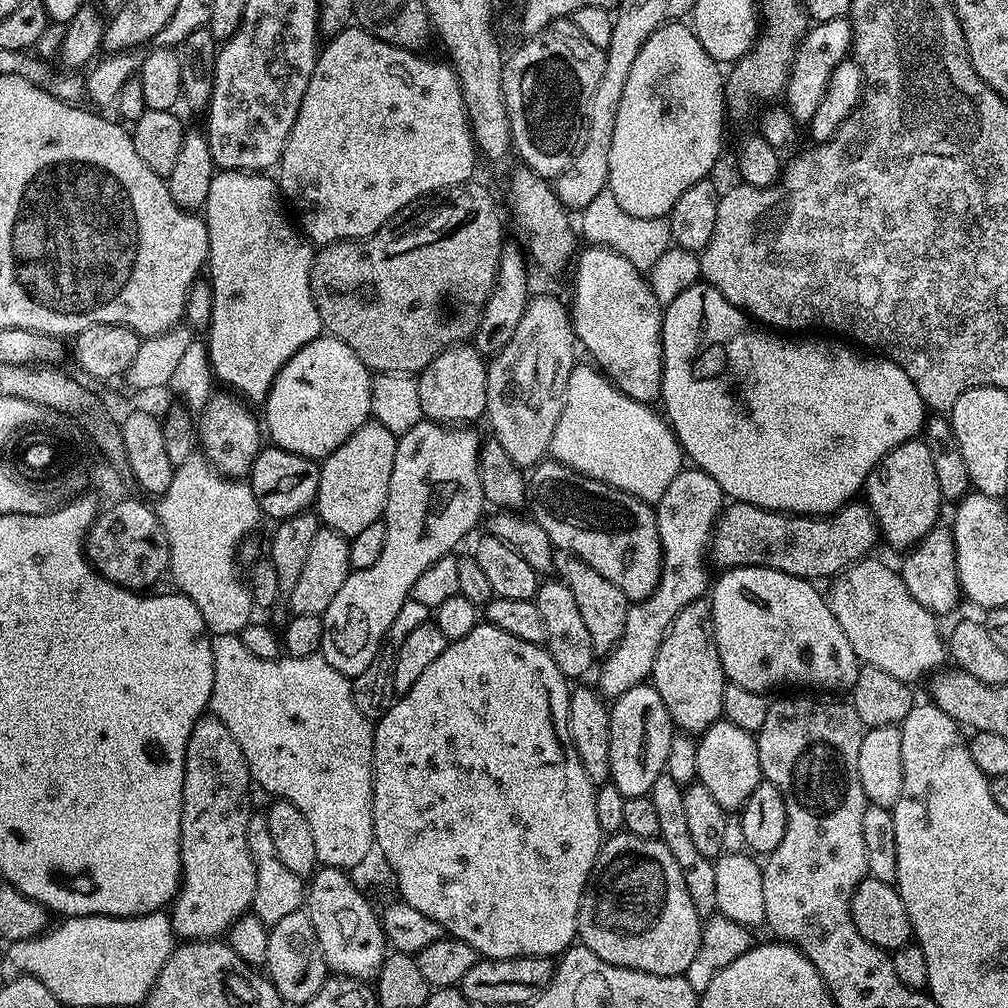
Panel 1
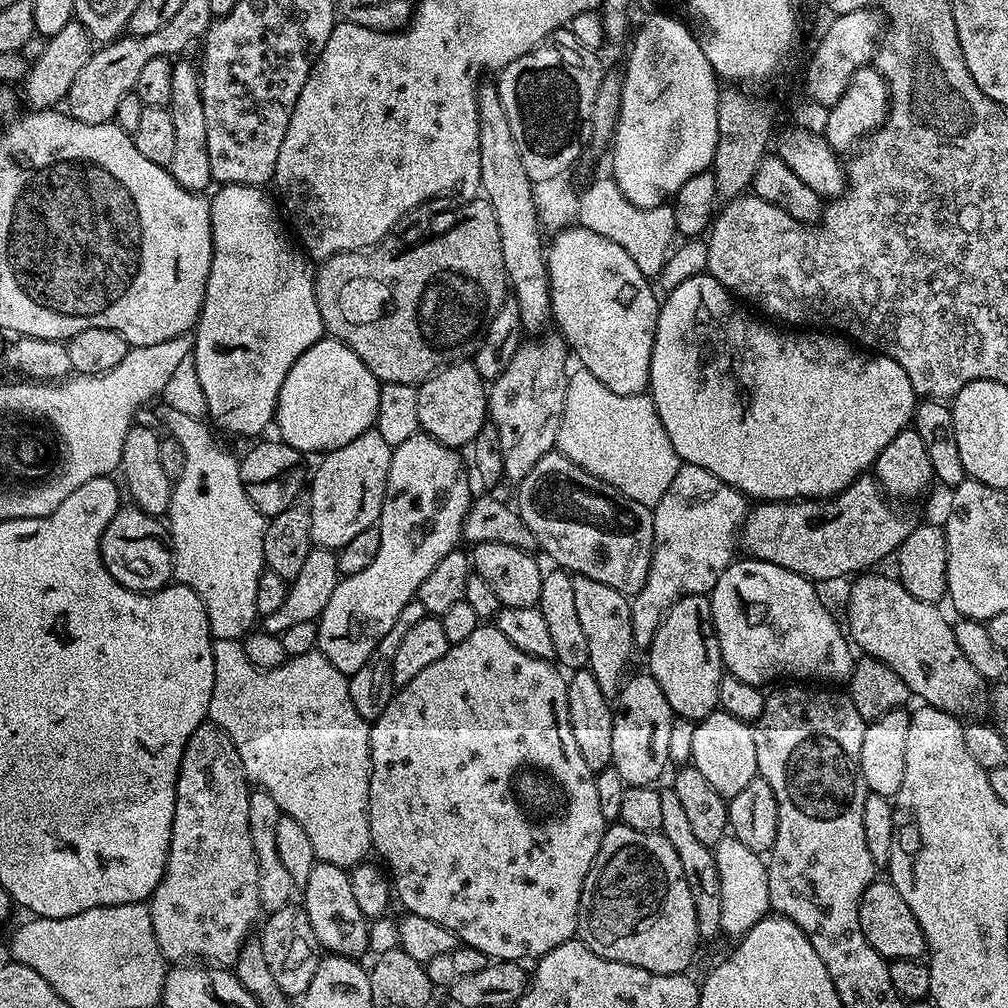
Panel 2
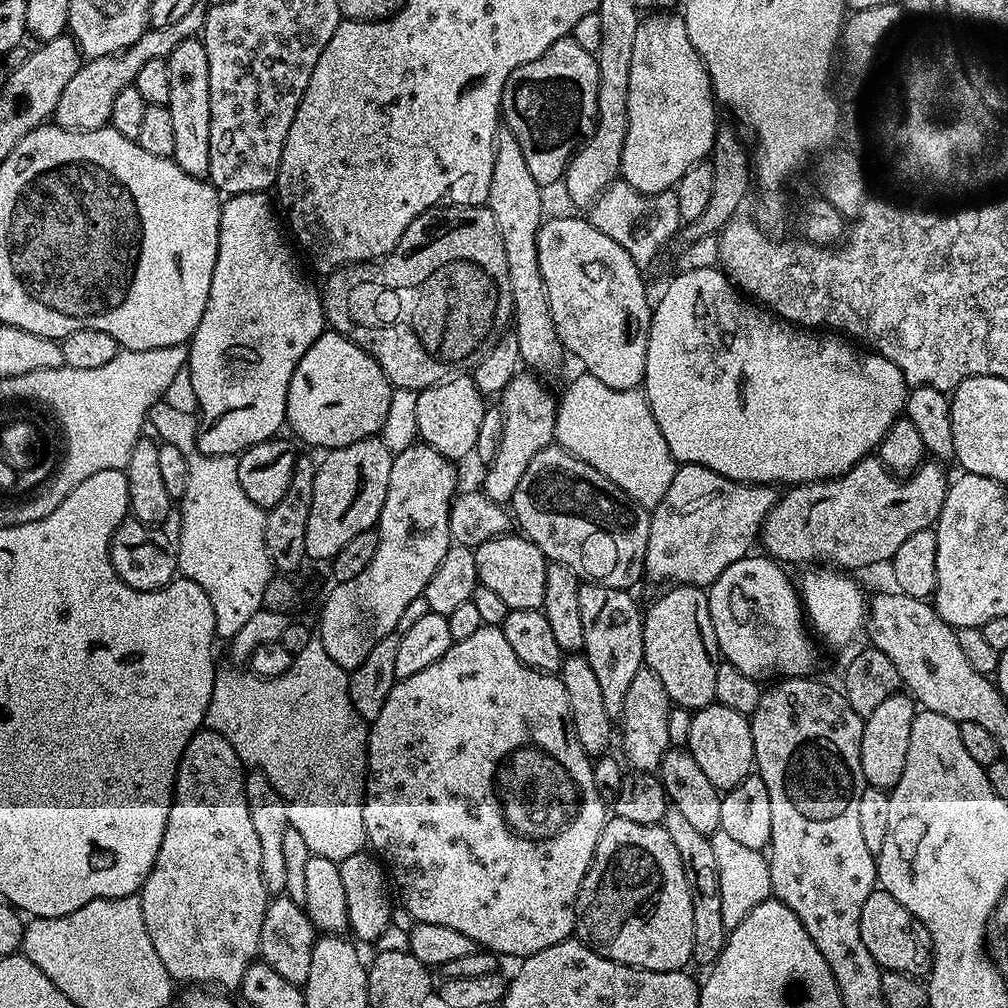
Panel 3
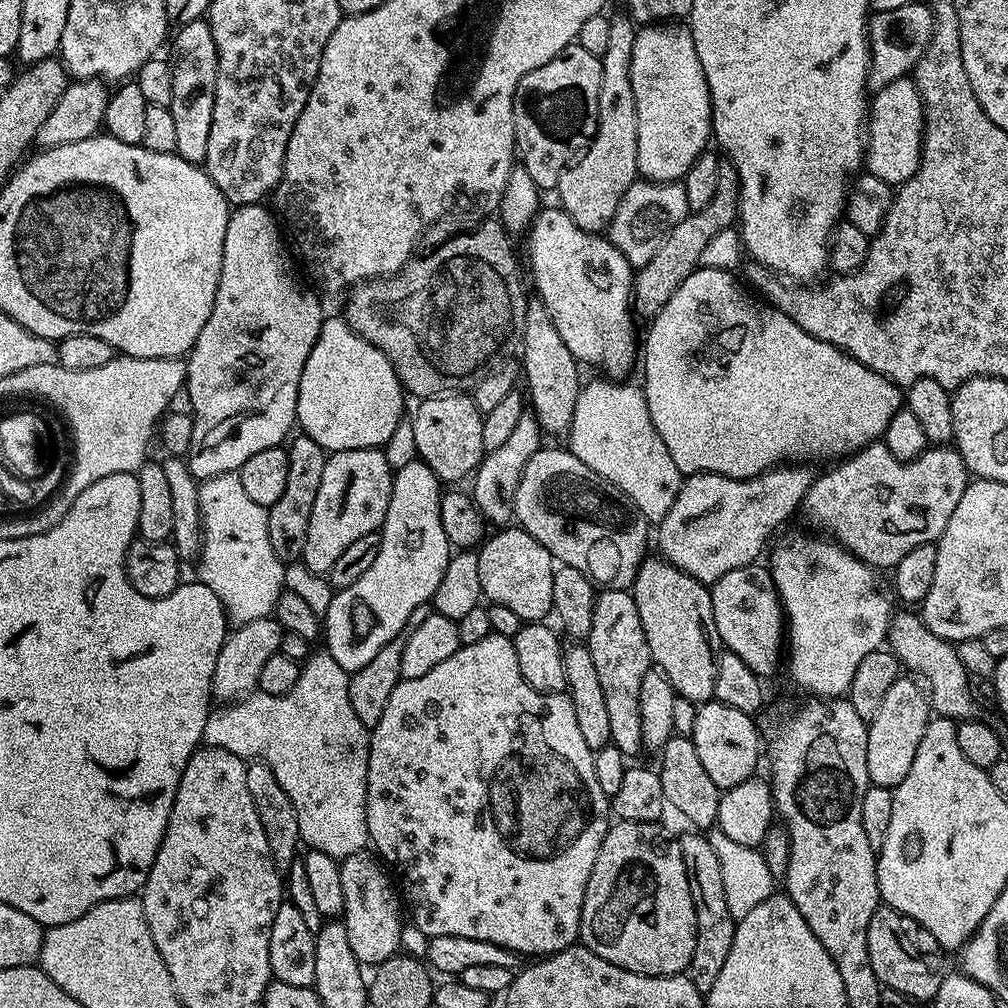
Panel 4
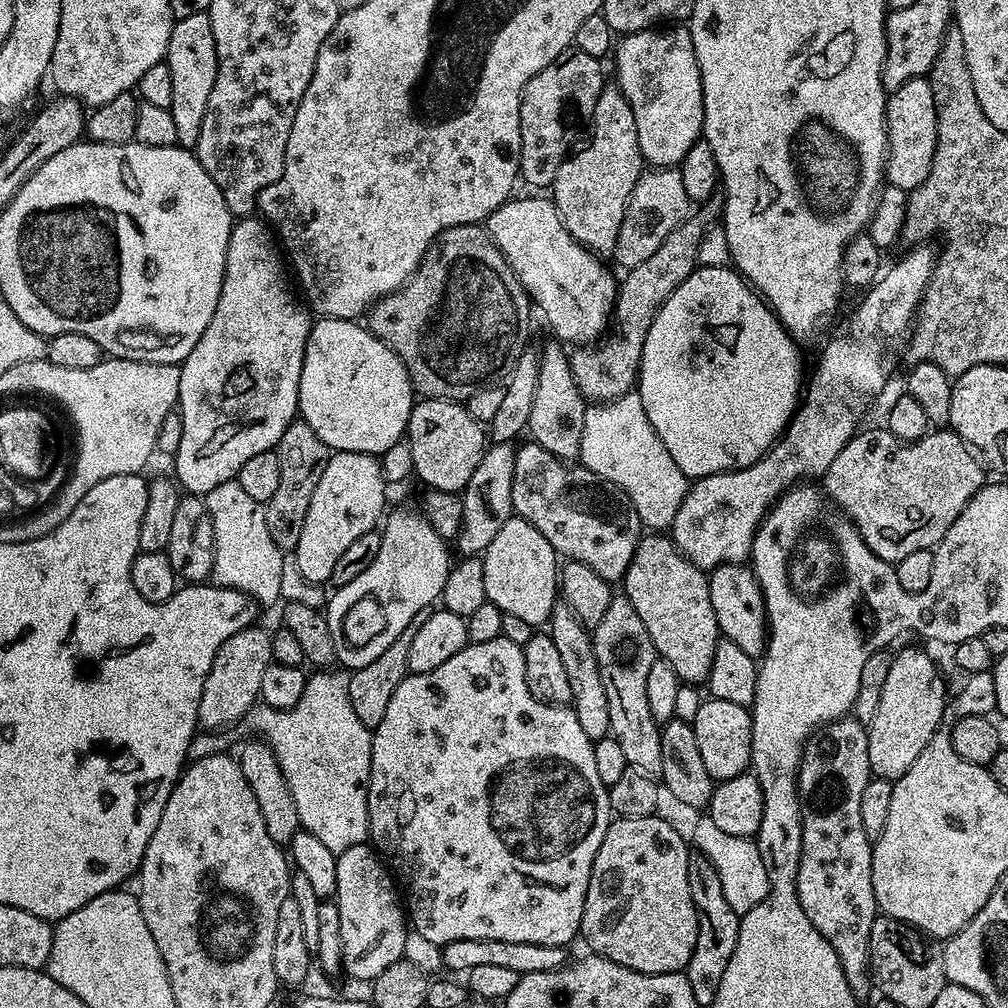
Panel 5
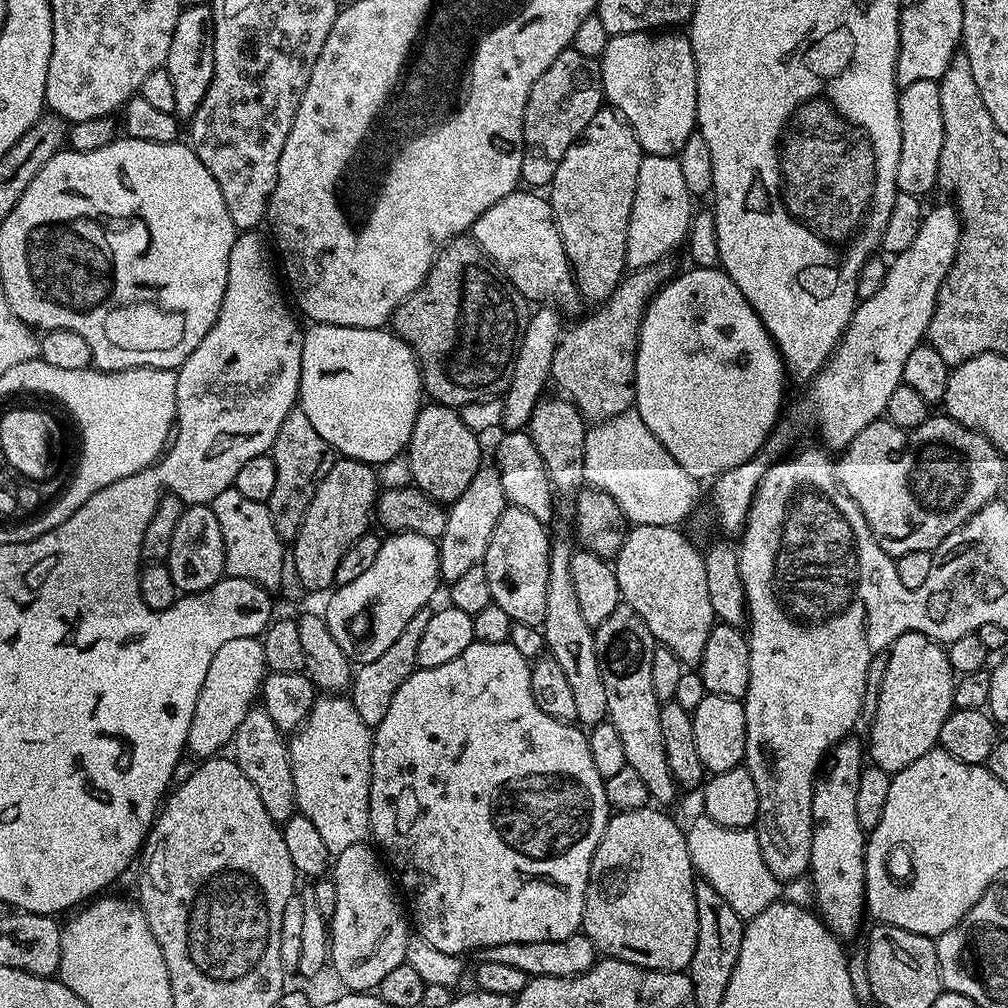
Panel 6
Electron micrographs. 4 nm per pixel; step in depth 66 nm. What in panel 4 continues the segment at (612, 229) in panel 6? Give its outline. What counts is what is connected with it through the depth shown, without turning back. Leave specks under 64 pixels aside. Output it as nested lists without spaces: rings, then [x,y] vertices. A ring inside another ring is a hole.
[[[627,15],[611,17],[606,54],[600,57],[602,86],[598,89],[596,132],[565,168],[558,185],[559,207],[587,232],[600,234],[607,229],[618,202],[622,202],[622,194],[638,178],[638,102],[634,102],[634,86],[630,86],[630,58],[637,31],[637,25]]]

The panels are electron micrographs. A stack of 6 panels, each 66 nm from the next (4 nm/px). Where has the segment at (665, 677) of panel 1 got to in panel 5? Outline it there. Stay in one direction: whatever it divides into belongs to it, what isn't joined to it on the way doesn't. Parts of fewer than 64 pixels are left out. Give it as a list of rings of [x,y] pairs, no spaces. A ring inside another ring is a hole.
[[[648,534],[636,548],[634,558],[624,575],[622,587],[622,594],[630,602],[630,606],[638,610],[638,618],[646,622],[646,630],[650,630],[650,638],[654,642],[659,659],[665,660],[685,685],[703,685],[710,674],[710,662],[714,658],[716,641],[721,639],[718,618],[710,602],[710,586],[705,569],[694,566],[694,562],[687,560],[676,549],[671,535]]]

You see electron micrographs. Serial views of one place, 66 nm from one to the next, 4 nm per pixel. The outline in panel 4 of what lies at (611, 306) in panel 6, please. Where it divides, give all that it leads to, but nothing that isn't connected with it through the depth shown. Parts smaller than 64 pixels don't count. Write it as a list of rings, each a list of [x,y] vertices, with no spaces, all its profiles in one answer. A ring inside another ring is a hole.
[[[721,162],[718,166],[718,187],[714,189],[714,198],[710,198],[707,206],[702,206],[702,210],[692,212],[664,240],[662,246],[658,246],[658,251],[654,253],[654,258],[646,262],[646,266],[638,269],[634,276],[632,286],[632,298],[634,301],[634,312],[637,317],[645,316],[651,318],[657,316],[670,302],[674,290],[690,278],[690,274],[700,267],[702,250],[710,242],[710,238],[715,238],[717,234],[722,234],[722,230],[733,227],[737,223],[740,215],[740,179],[731,163]]]

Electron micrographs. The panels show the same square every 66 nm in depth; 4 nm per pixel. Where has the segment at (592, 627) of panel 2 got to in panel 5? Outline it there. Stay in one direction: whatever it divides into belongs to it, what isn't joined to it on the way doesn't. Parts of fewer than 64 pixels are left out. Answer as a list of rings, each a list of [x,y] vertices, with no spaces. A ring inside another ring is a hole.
[[[616,594],[613,595],[610,606],[606,606],[602,622],[598,622],[598,626],[591,629],[590,635],[602,674],[602,686],[606,686],[606,703],[610,709],[610,734],[626,753],[629,768],[637,768],[642,770],[642,774],[659,777],[662,770],[661,725],[650,714],[650,702],[646,699],[646,678],[650,678],[650,666],[654,666],[658,659],[656,647],[650,638],[650,630],[646,630],[646,622],[638,618],[638,610],[630,606],[627,598],[623,594]]]

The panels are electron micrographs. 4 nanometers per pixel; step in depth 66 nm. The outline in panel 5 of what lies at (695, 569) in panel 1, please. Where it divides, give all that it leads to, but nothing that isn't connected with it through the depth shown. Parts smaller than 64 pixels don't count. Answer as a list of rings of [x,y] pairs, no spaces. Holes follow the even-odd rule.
[[[928,246],[909,247],[912,249],[861,295],[865,296],[861,298],[856,313],[849,318],[848,329],[825,346],[812,381],[809,384],[807,381],[802,403],[792,415],[792,421],[788,423],[783,434],[768,447],[764,456],[758,458],[758,462],[733,472],[719,472],[699,477],[689,487],[686,498],[682,498],[682,506],[678,506],[678,514],[674,514],[670,535],[676,549],[687,560],[694,562],[694,566],[711,570],[723,564],[744,564],[751,557],[756,531],[764,521],[768,509],[797,482],[812,482],[823,477],[824,472],[830,470],[830,462],[838,458],[842,446],[846,446],[846,442],[850,442],[856,435],[856,423],[859,422],[868,399],[878,395],[884,388],[884,359],[900,339],[901,343],[909,335],[916,312],[920,308],[920,299],[924,296],[926,286],[932,277],[937,253],[924,247]]]

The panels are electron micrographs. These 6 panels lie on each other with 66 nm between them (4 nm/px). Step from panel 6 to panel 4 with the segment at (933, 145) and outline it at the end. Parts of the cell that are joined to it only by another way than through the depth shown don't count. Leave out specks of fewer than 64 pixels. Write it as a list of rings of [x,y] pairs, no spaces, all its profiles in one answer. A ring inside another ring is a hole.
[[[911,75],[898,78],[881,92],[875,93],[870,104],[870,119],[866,124],[866,132],[870,137],[866,144],[867,175],[882,178],[882,182],[893,186],[903,186],[910,178],[914,178],[920,165],[920,151],[924,148],[924,103]]]

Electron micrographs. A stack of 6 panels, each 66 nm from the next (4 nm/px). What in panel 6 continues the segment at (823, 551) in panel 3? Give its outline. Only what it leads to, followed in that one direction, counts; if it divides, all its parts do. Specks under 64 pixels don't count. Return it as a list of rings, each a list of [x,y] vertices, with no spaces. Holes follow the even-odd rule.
[[[947,414],[939,415],[929,415],[913,428],[900,428],[887,418],[875,420],[835,461],[841,488],[862,510],[871,539],[876,539],[885,557],[914,550],[932,552],[982,506],[1001,495],[1002,453],[982,434],[970,431]]]

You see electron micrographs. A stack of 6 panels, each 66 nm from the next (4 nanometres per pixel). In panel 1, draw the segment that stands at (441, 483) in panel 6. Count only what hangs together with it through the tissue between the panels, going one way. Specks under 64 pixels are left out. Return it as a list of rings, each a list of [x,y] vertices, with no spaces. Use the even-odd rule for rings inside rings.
[[[461,342],[442,350],[415,377],[424,419],[449,426],[468,426],[479,416],[481,419],[486,413],[487,377],[485,357],[471,343]]]

